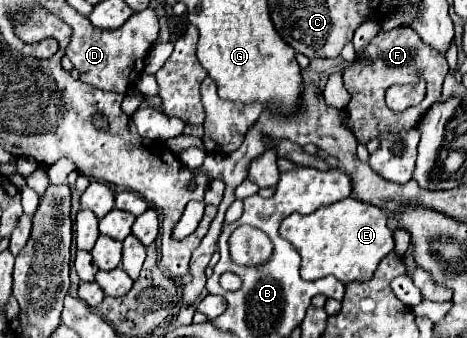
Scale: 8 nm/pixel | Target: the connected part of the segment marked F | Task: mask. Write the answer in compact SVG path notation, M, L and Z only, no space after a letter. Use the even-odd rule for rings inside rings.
M393 28L391 32L379 32L359 54L357 60L367 58L371 64L353 64L343 70L345 76L345 90L351 94L351 102L347 106L349 114L349 126L359 142L367 142L369 138L377 138L379 132L385 130L409 130L419 124L421 116L431 108L433 102L441 96L443 80L449 72L449 64L441 52L437 52L433 46L427 46L419 34L409 28ZM419 74L427 84L427 94L421 104L407 108L405 112L393 112L385 106L385 92L391 84L417 84Z

